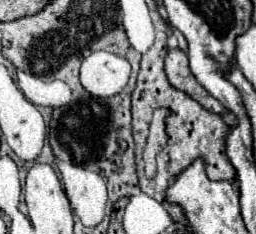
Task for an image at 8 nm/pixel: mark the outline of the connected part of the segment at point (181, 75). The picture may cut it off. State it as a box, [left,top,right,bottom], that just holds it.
[166,48,228,114]

